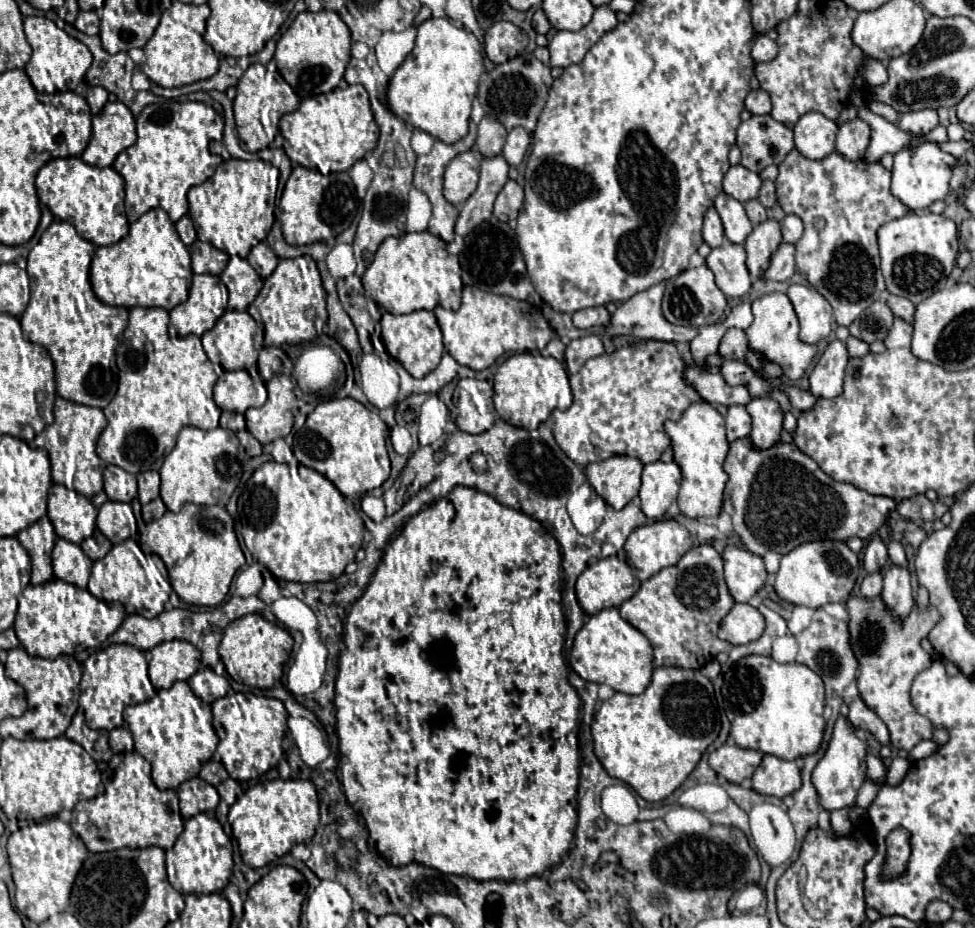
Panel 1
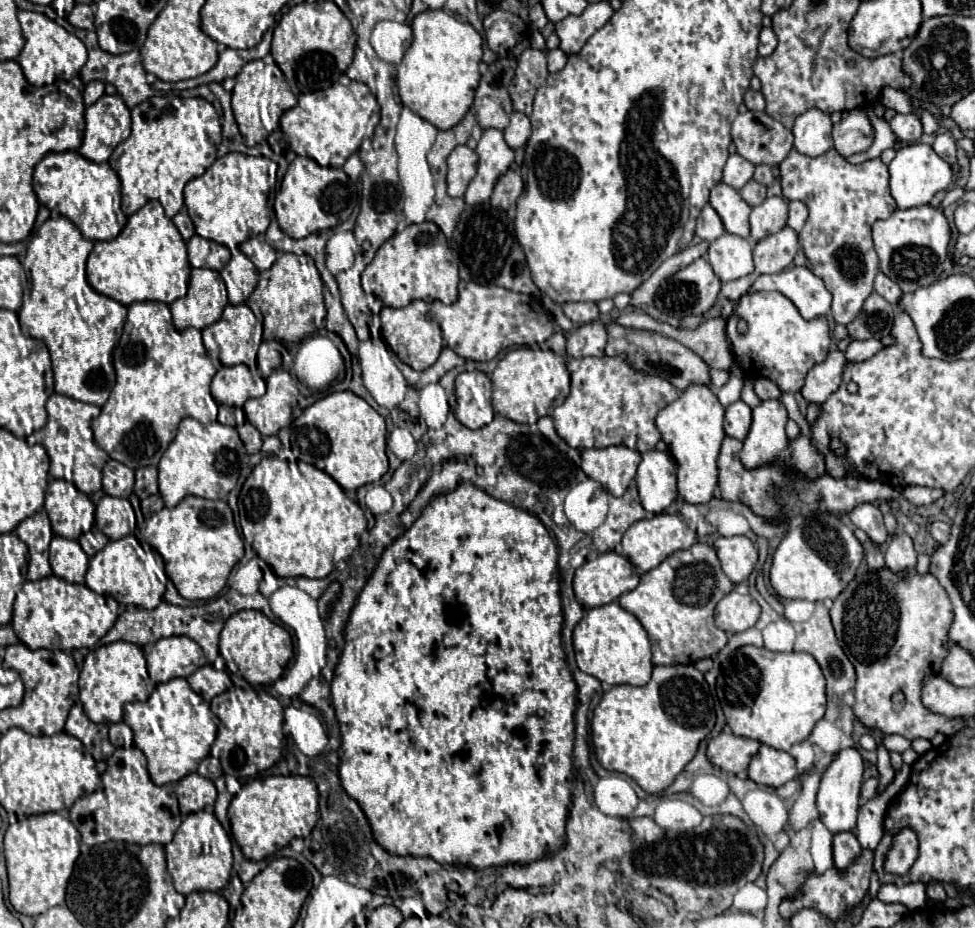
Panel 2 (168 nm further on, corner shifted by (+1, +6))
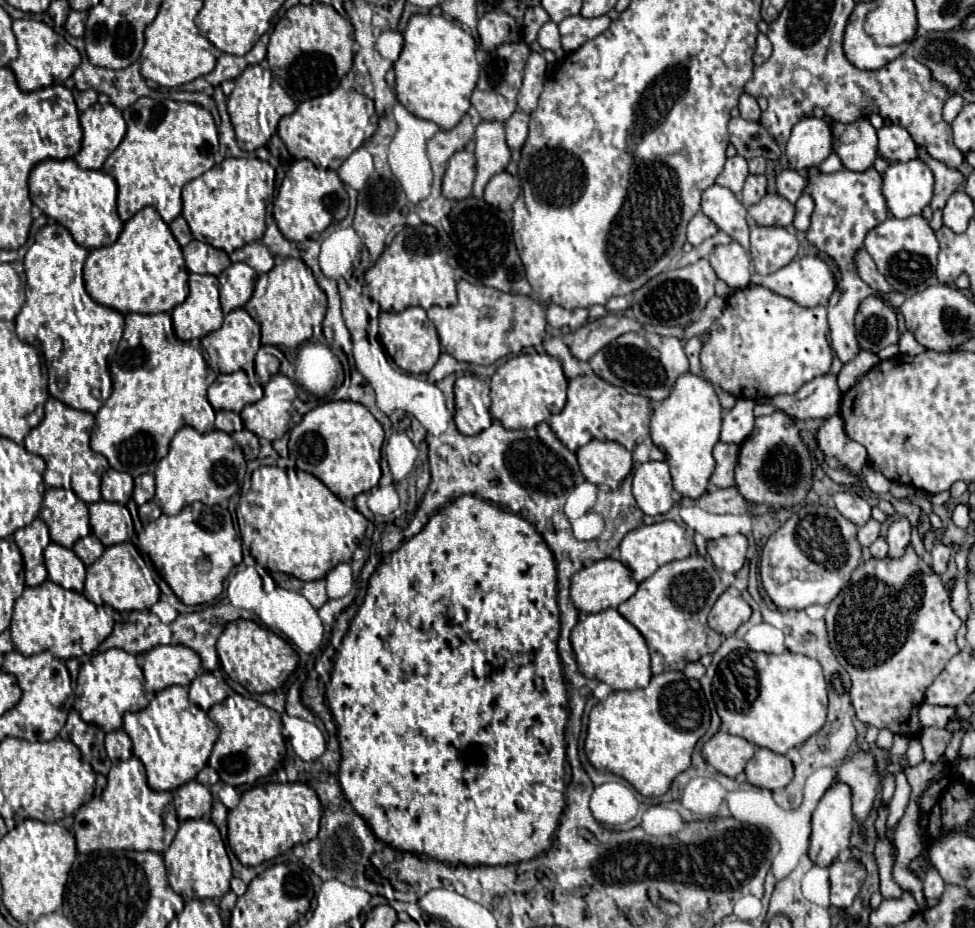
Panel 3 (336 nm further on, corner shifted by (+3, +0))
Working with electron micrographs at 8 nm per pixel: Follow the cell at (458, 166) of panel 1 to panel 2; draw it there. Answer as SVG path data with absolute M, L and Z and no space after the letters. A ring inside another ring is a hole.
M458 145L448 155L448 195L450 197L464 197L466 187L476 173L476 163L478 163L478 155L466 145Z

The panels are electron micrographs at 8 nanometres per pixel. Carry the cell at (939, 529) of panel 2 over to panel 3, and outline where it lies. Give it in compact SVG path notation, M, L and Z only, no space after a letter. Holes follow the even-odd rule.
M944 543L934 545L934 549L932 549L932 569L936 573L946 573L948 561L950 561L950 549L954 549L954 547L944 545Z

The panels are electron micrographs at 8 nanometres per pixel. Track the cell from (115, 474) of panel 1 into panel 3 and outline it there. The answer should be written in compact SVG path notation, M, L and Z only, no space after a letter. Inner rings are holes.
M108 469L102 475L102 499L104 501L128 503L128 499L132 497L132 487L134 487L134 481L128 473Z

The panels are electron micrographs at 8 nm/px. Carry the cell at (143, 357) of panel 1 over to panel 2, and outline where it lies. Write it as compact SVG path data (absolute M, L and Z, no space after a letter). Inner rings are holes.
M132 303L128 307L128 317L124 333L112 355L116 369L116 385L102 405L100 417L92 423L94 441L116 461L130 465L130 469L140 469L146 465L158 465L166 447L172 443L178 423L184 417L194 417L202 425L217 420L218 403L210 395L210 381L216 375L217 367L208 357L201 331L195 328L175 329L170 317L170 307L166 303Z

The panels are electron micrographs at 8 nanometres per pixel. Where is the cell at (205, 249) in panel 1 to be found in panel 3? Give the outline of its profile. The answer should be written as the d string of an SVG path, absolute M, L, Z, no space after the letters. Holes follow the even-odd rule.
M192 239L192 243L188 243L184 247L184 259L186 259L186 267L192 273L206 273L206 255L208 255L208 245L200 243L196 239Z

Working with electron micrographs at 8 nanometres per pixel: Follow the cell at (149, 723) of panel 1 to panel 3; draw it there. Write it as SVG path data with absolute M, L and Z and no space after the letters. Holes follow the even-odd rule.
M178 685L158 691L146 709L126 713L124 731L130 735L132 754L144 763L148 785L154 791L174 791L196 779L198 771L206 767L214 741L218 739L216 725L200 707L188 701L188 691Z

